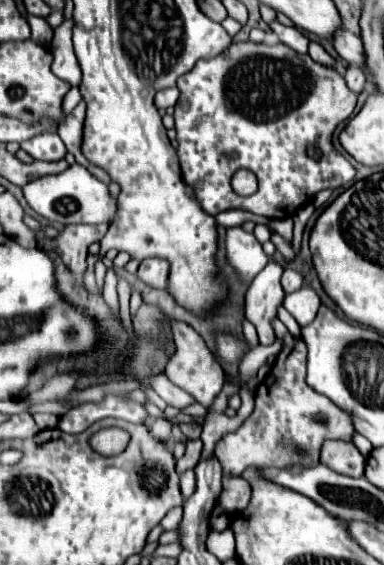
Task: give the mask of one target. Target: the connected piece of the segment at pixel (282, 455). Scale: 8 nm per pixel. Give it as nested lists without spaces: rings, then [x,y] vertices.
[[[272,320],[272,326],[276,330],[276,336],[284,338],[284,348],[278,354],[274,366],[270,368],[268,376],[260,382],[256,390],[256,408],[254,412],[242,422],[242,426],[234,432],[228,432],[222,436],[222,440],[216,444],[214,454],[218,460],[222,460],[224,476],[240,476],[246,468],[266,468],[266,466],[286,466],[286,464],[318,464],[320,460],[320,446],[322,440],[334,438],[334,440],[352,440],[354,426],[350,424],[350,416],[346,412],[340,412],[340,408],[326,396],[312,390],[304,376],[306,376],[306,346],[302,340],[294,340],[286,326],[280,320]]]

